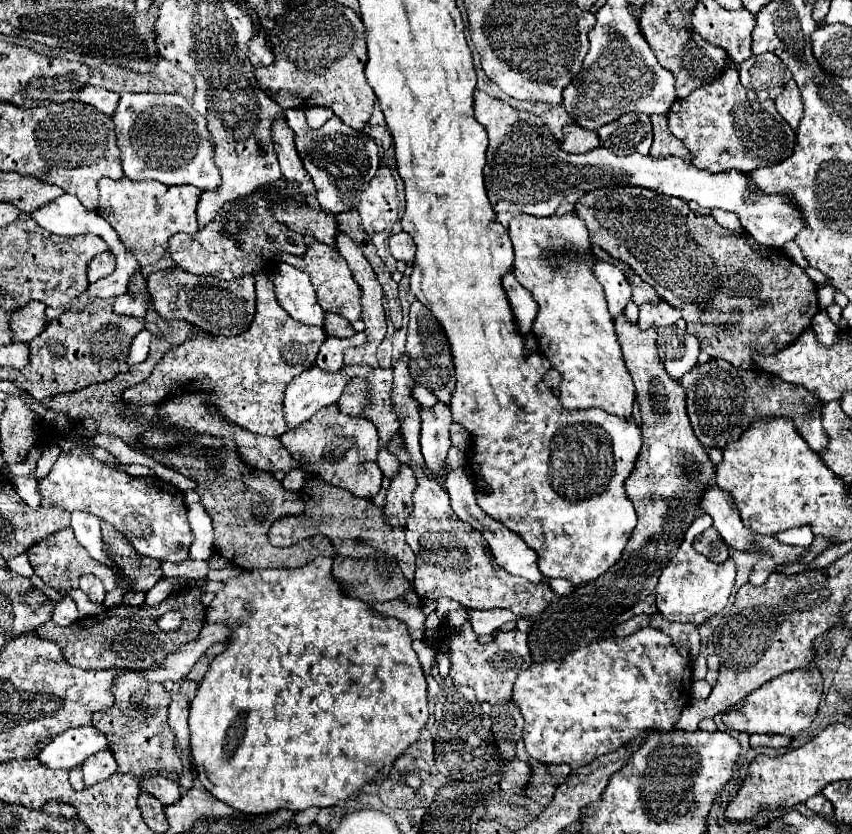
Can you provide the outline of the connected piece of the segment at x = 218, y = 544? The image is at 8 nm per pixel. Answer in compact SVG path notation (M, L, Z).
M201 435L201 441L181 447L181 451L145 451L157 463L173 465L181 475L199 483L197 493L201 495L201 505L213 519L215 529L215 551L229 561L229 565L251 571L251 569L269 569L269 567L301 567L303 563L313 561L315 557L335 557L335 549L325 535L315 535L313 541L305 541L291 547L273 547L267 539L269 527L277 517L299 515L303 511L299 493L283 489L279 481L267 471L251 469L233 451L233 443L227 445L225 439L209 439Z

